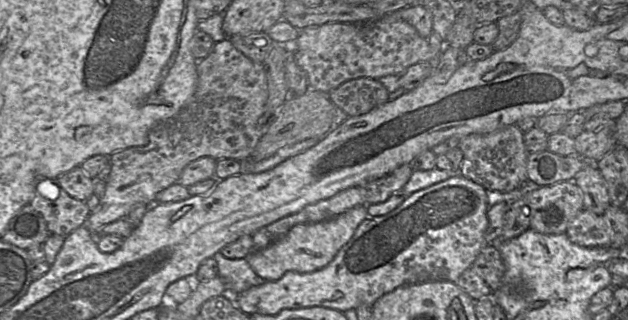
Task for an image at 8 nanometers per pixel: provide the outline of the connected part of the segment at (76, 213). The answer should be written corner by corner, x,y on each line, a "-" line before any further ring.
36,186
30,205
42,214
51,234
65,237
85,225
91,213
86,201
71,197
62,187
57,198
49,199

